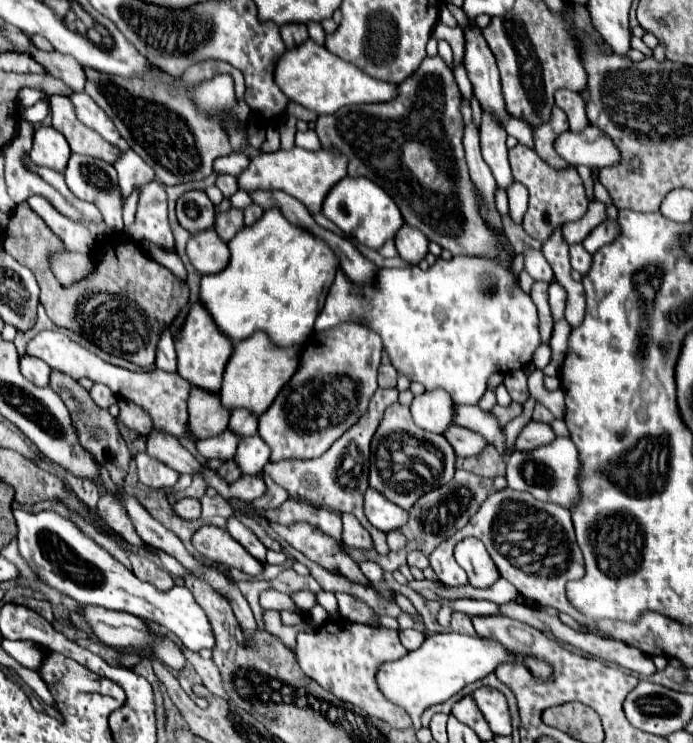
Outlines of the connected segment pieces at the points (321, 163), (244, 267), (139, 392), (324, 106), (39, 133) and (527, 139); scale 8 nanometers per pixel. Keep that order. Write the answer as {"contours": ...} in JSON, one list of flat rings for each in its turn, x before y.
{"contours":[[[294,147,290,151,280,149,268,155,256,155,250,161,250,167,238,175,238,187,244,191,280,189,302,201,302,205,310,213,320,213,328,191,344,177,346,177,346,155,338,155,338,151,326,151,324,147,318,151]],[[268,209,264,211,262,219,254,223,254,227,244,227,240,233,236,233,228,247,232,251,228,267,216,275,204,275,200,285,200,301,206,305,222,333,232,341,242,341,256,331,266,331,278,347,306,343,312,335,314,321,324,307,334,275,340,269,340,259,334,255,328,243,308,229,290,223,278,209]],[[64,328,60,329,61,333,60,331,40,331,26,345,26,353,32,355,32,357,42,359,52,369,62,371,62,373,70,375,76,381,86,377,86,379,90,379,94,383,102,383,102,385,110,387,116,397,122,397,122,399,126,399,126,401,130,401,134,405,140,405,150,415,154,431,168,433,168,435,172,435,176,439,182,439,182,437,192,439,190,431,188,431,188,395,190,395,192,385,188,385,186,379,182,379,180,375,164,373,162,369,152,369,152,371,144,371,144,373,132,373,128,369,110,365,110,363,102,361,100,356,95,354,96,345,90,343,86,337]],[[312,39,302,43,302,47,286,51,282,55,282,61,276,65,276,83,290,101,304,105,306,109,316,111,318,115,334,115,338,109,346,105,386,103,398,97,396,83,380,81,366,75,352,63,332,55,326,47,314,43]],[[44,125,38,127,34,131,34,143,32,143,30,159,36,165,64,173,66,163,70,159,70,147,68,147,66,137,52,127,44,127]],[[509,117,505,130,508,135,515,137,520,144,534,149,532,130,524,120]]]}

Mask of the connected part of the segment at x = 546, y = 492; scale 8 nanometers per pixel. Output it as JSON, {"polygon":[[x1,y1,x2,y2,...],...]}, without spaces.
{"polygon":[[556,437,552,443,534,451,514,451,506,461,506,481,514,491,528,491,538,501,572,507,578,499,578,451,568,437]]}

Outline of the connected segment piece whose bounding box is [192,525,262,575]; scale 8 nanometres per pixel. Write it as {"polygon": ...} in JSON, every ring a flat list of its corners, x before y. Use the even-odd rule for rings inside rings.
{"polygon":[[202,525,192,535,192,545,202,557,210,559,212,563,234,567,250,575,258,575,262,571,262,565,256,559,252,559,248,551,236,539,232,539,226,529]]}

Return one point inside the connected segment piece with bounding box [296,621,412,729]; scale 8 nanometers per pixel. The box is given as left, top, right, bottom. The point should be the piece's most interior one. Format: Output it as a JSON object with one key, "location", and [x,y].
{"location":[344,657]}

